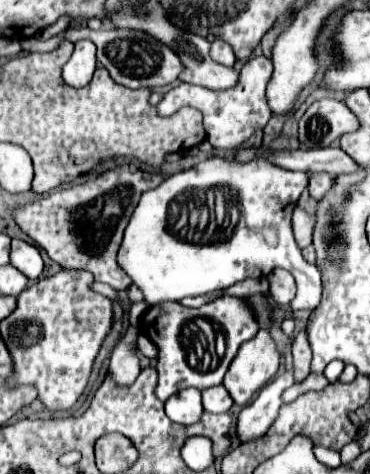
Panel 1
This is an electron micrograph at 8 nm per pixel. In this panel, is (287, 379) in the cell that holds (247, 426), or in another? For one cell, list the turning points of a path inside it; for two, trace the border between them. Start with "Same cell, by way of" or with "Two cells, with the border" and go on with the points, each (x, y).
Same cell, by way of (247, 420)

